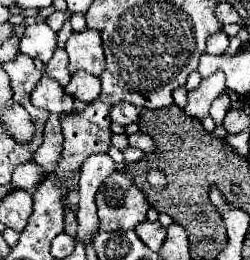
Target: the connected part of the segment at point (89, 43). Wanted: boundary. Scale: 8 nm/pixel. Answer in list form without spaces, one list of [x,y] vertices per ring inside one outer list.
[[[83,30],[73,32],[65,44],[65,50],[69,54],[69,70],[85,70],[89,74],[101,76],[105,70],[105,54],[101,46],[101,36],[97,30]]]

